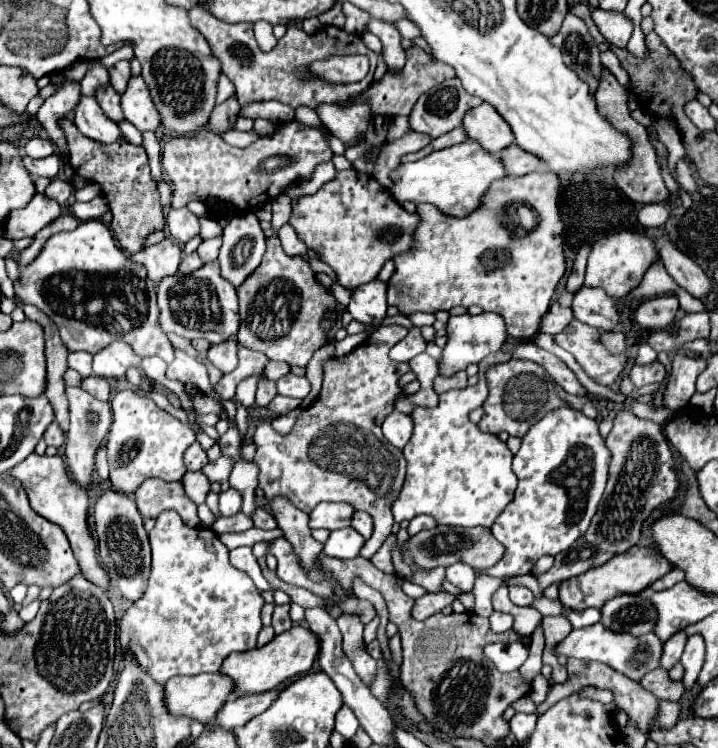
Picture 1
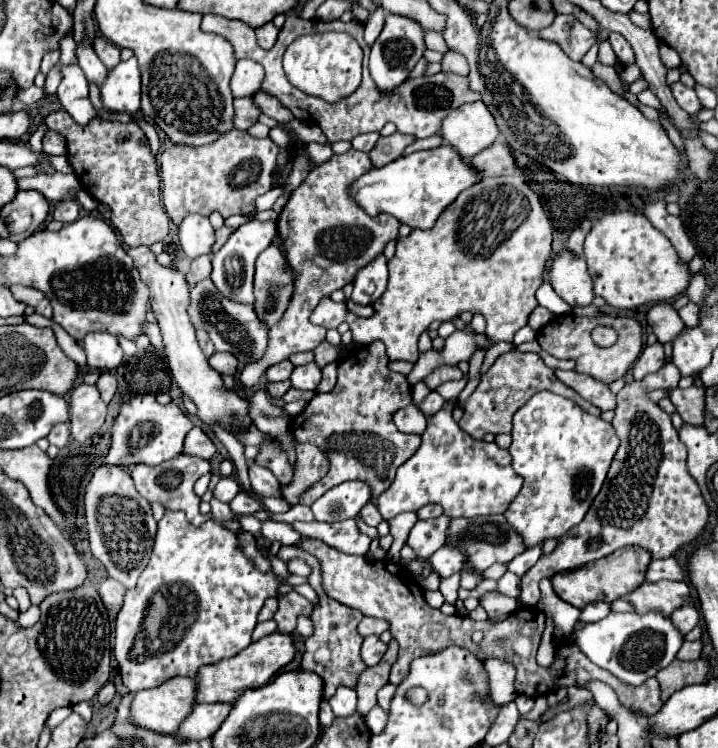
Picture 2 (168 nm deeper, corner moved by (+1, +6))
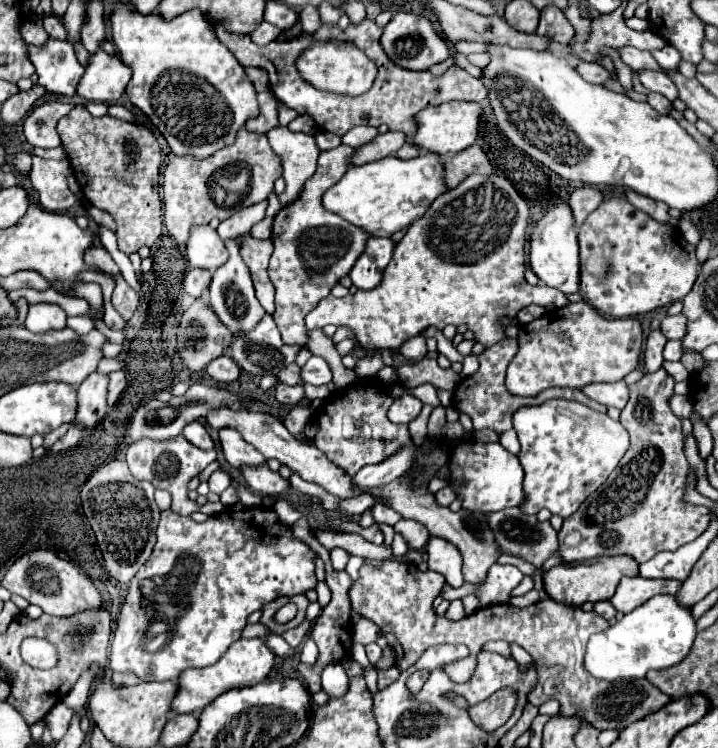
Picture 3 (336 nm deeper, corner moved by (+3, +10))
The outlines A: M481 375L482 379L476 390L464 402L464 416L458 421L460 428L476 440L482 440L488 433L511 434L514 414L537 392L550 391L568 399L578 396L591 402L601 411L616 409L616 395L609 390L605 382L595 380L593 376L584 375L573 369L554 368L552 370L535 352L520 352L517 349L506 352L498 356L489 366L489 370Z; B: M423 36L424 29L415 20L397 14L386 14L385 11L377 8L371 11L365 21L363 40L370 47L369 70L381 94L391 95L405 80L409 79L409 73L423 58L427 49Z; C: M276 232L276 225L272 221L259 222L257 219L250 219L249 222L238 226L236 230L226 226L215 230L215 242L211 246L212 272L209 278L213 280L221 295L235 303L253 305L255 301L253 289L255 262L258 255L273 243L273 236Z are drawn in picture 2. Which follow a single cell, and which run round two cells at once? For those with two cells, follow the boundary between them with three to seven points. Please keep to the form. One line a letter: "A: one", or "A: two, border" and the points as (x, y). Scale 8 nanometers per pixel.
A: two, border (553, 370), (553, 373), (576, 395)
B: two, border (386, 14), (381, 31), (371, 44), (371, 47)
C: two, border (233, 229), (226, 236), (222, 245), (211, 255)

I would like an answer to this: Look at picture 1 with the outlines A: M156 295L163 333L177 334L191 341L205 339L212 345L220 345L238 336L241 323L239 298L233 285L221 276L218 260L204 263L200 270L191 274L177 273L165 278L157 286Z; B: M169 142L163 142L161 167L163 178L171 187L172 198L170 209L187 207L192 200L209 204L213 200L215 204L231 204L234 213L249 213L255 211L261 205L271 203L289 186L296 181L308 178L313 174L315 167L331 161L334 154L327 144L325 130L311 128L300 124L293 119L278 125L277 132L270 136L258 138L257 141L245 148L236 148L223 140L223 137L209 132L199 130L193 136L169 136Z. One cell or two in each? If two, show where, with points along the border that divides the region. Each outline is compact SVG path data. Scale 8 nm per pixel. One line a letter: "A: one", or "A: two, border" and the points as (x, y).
A: one
B: one

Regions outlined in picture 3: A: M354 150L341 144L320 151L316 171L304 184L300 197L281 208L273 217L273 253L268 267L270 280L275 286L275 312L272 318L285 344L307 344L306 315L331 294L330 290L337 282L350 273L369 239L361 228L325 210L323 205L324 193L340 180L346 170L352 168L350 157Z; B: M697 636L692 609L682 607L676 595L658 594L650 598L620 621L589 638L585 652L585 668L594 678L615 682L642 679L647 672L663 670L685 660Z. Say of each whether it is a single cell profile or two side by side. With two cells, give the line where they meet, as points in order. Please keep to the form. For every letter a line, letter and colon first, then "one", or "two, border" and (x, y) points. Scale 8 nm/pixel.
A: one
B: one

